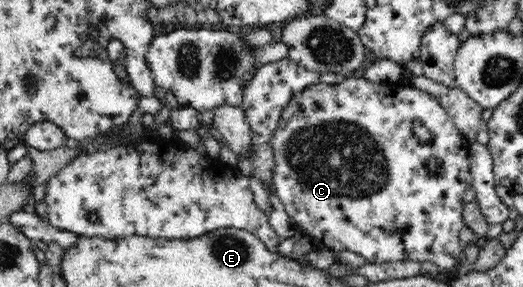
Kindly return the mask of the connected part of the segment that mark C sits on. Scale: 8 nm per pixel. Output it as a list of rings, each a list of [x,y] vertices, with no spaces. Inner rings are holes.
[[[347,77],[344,82],[336,85],[316,83],[310,85],[299,93],[294,94],[292,100],[283,108],[268,140],[272,149],[273,176],[270,182],[284,203],[286,212],[298,230],[306,234],[310,241],[311,249],[328,249],[331,251],[356,252],[364,256],[370,263],[386,263],[396,261],[434,262],[440,270],[456,266],[464,262],[464,244],[460,242],[459,232],[464,227],[462,222],[461,197],[463,192],[473,188],[474,178],[471,171],[469,158],[469,142],[463,134],[450,121],[448,113],[442,105],[435,101],[428,93],[418,90],[405,83],[377,85],[364,77]],[[420,125],[426,130],[427,136],[421,137],[415,133],[415,126]]]

